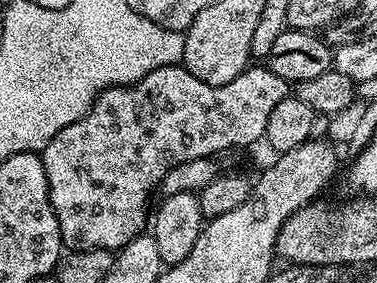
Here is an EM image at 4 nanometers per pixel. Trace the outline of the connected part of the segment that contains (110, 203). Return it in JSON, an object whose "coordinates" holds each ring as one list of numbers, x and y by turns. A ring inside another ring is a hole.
{"coordinates":[[171,64,170,66,162,66,158,70,150,70,150,74,146,74,146,78,142,78,133,84,107,88,92,103,85,116,78,118,78,122,70,122,70,126,58,130,58,134,54,134,54,138,50,138,50,142,44,147,42,153,50,206,58,218,63,247,68,250,77,248,119,250,125,248,135,236,141,235,145,231,150,220,148,199,151,198,152,192,154,196,154,193,160,187,160,183,166,178,166,174,170,170,174,170,174,166,182,166,182,162,190,162,194,158,202,158,203,156,215,157,216,152,224,152,227,148,244,148,247,144,261,143,264,140,266,122,270,122,270,113,274,111,274,106,278,106,278,102,282,102,282,98,286,98,289,94,290,85,288,81,278,78,278,74,274,74,266,66,260,66,260,68,249,66,244,69,242,74,238,74,238,78,234,78,234,82,226,82,222,86,210,86,206,82,202,82,202,78,194,78,194,74,190,74,190,70,186,70,180,64]]}

